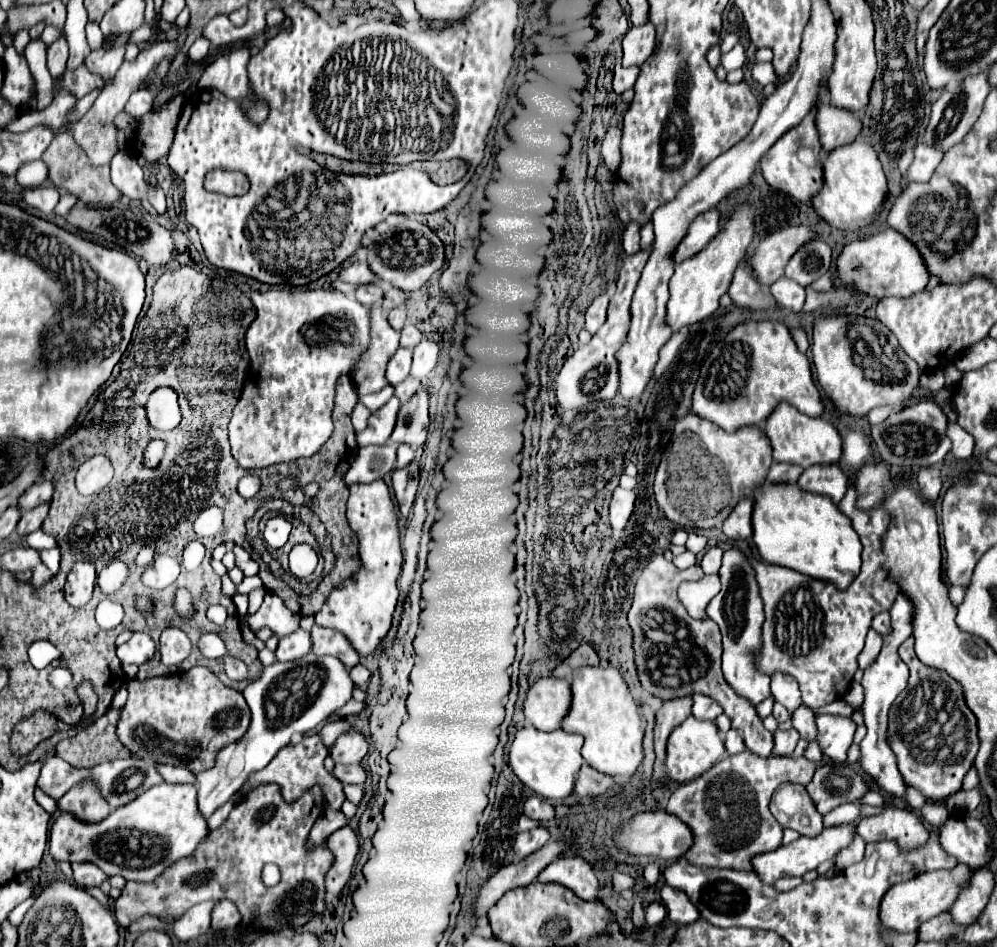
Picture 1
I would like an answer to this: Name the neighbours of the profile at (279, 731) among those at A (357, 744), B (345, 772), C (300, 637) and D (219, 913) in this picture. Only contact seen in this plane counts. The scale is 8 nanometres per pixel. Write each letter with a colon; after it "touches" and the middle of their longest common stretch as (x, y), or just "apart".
A: apart
B: apart
C: touches (294, 659)
D: apart

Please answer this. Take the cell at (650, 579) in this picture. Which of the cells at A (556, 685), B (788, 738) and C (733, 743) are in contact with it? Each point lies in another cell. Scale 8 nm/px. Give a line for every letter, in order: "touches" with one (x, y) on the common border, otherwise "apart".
A: apart
B: touches (773, 742)
C: touches (741, 736)

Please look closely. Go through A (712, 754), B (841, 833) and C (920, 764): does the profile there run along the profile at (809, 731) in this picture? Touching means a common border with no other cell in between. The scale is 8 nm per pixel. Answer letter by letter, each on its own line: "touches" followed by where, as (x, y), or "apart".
A: apart
B: apart
C: apart

